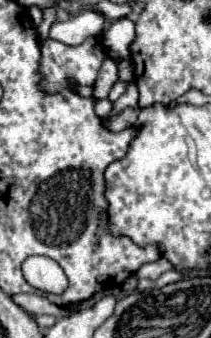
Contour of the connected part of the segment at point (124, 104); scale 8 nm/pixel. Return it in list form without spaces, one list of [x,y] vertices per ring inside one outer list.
[[[130,84],[128,90],[126,90],[126,94],[122,94],[122,98],[118,98],[118,100],[114,102],[112,112],[110,112],[108,116],[104,116],[102,122],[108,122],[112,116],[120,114],[124,108],[130,108],[130,106],[136,106],[136,104],[138,104],[138,88],[136,88],[134,84]]]

